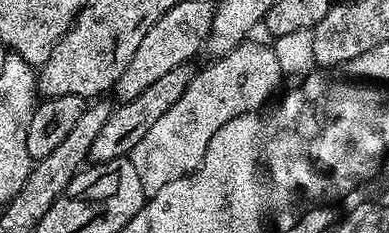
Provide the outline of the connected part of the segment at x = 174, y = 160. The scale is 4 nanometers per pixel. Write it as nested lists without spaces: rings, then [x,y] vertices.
[[[250,43],[238,44],[228,54],[211,59],[203,72],[197,71],[188,90],[180,94],[180,102],[164,110],[152,130],[136,142],[128,158],[136,166],[136,175],[147,198],[155,196],[168,182],[176,182],[176,178],[196,171],[204,158],[204,150],[208,150],[208,142],[212,142],[212,134],[224,122],[240,118],[240,114],[259,111],[271,99],[269,96],[277,90],[278,83],[283,83],[273,47],[269,43]]]

